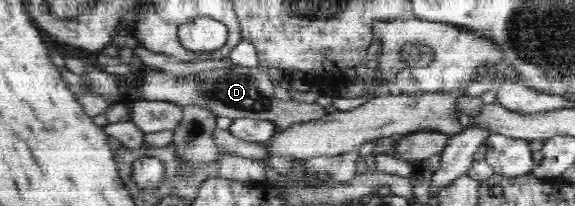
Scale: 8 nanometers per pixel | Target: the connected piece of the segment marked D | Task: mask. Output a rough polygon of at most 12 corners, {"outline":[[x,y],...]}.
{"outline":[[223,67],[183,77],[145,69],[139,97],[196,105],[279,129],[326,115],[283,102],[269,76]]}

